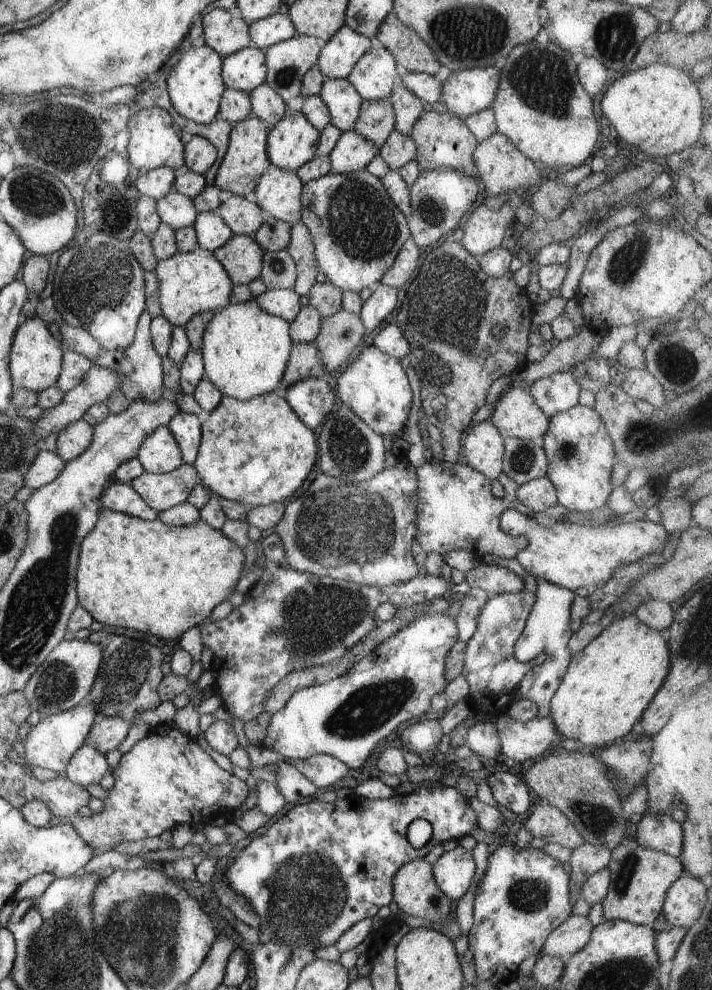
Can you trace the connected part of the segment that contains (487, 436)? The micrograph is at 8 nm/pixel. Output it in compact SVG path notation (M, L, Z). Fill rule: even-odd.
M486 419L470 426L459 454L467 465L494 480L503 473L504 451L505 438Z

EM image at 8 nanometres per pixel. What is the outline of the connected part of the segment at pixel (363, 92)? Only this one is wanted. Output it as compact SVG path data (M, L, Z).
M372 37L371 49L352 67L347 79L364 101L387 99L397 85L396 65L393 54Z

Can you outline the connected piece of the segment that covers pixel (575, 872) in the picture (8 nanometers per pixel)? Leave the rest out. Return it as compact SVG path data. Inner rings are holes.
M584 843L572 851L570 857L570 888L569 899L574 906L576 901L581 898L581 887L589 876L595 872L608 867L611 859L611 850L607 846L590 846Z

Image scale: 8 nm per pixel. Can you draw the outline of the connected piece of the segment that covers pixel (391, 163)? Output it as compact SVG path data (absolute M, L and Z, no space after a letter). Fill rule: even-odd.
M394 129L387 141L379 148L379 155L387 162L390 170L398 170L408 161L416 158L416 145L410 135Z

